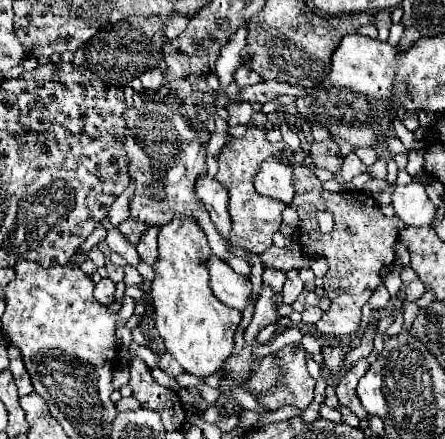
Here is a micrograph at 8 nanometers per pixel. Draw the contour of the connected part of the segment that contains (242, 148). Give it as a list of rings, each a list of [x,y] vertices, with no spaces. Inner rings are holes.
[[[249,125],[247,133],[239,139],[233,139],[233,143],[225,145],[219,153],[219,173],[217,181],[223,181],[223,185],[229,189],[229,215],[231,215],[231,243],[239,249],[251,251],[251,253],[263,253],[273,245],[273,235],[281,227],[281,213],[285,209],[285,203],[273,197],[259,195],[253,185],[253,177],[259,173],[259,167],[265,159],[279,155],[287,149],[285,141],[271,143],[267,139],[267,129]]]

